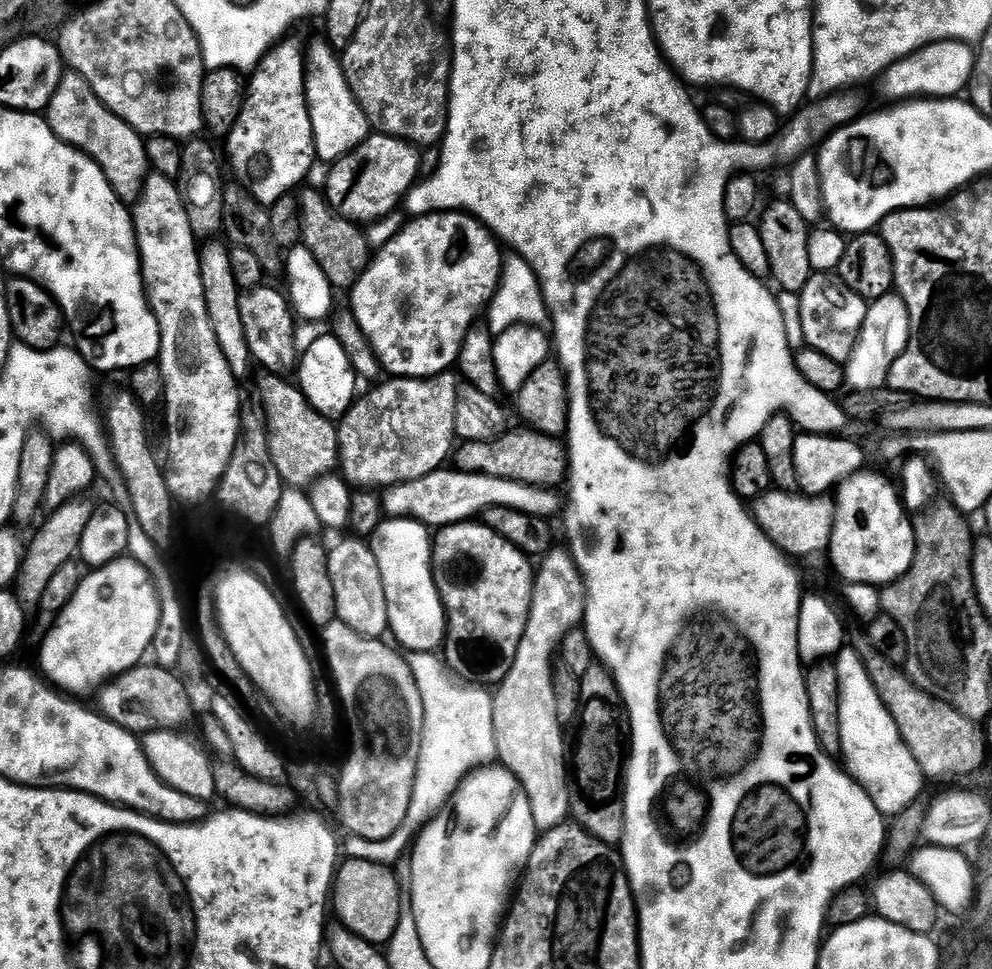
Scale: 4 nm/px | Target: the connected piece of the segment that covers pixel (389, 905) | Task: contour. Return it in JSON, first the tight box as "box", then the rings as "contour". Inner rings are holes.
{"box":[331,859,400,946],"contour":[[[345,859],[337,867],[336,879],[332,882],[331,907],[343,927],[358,934],[366,942],[377,946],[389,943],[400,922],[400,884],[393,869],[387,864],[375,864],[369,860]]]}

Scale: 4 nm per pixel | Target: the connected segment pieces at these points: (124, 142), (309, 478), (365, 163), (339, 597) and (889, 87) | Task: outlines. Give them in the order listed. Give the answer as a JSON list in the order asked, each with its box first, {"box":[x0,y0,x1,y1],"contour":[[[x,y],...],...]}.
[{"box":[46,70,150,200],"contour":[[[68,70],[61,75],[60,85],[48,103],[46,119],[59,140],[86,153],[93,165],[102,169],[121,200],[139,200],[150,172],[145,137],[135,132],[125,120],[115,116],[78,73]]]},{"box":[260,374,340,490],"contour":[[[264,374],[260,388],[264,391],[264,412],[268,415],[266,447],[281,481],[293,489],[304,490],[321,476],[329,475],[340,456],[340,440],[331,419],[316,411],[295,383],[287,384],[280,374]]]},{"box":[326,140,420,222],"contour":[[[365,140],[358,145],[358,170],[356,170],[356,158],[354,158],[354,168],[350,168],[350,158],[341,156],[339,160],[331,165],[328,172],[328,194],[326,200],[337,213],[341,212],[348,220],[368,220],[376,222],[386,217],[396,208],[400,195],[404,191],[411,189],[417,183],[420,172],[419,151],[415,147],[406,150],[406,160],[398,160],[398,168],[392,164],[392,168],[382,168],[382,172],[376,172],[372,168],[372,143]]]},{"box":[328,540,389,638],"contour":[[[340,540],[331,545],[328,553],[330,582],[334,588],[336,614],[346,626],[358,634],[373,638],[383,637],[389,631],[387,600],[383,592],[382,574],[371,547],[360,540]]]},{"box":[881,40,975,100],"contour":[[[937,40],[911,55],[897,60],[881,75],[882,92],[888,98],[906,100],[915,96],[952,98],[971,83],[975,71],[975,53],[963,41]]]}]

